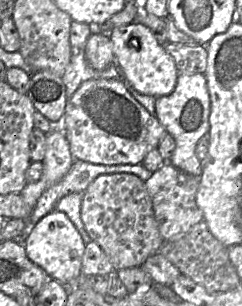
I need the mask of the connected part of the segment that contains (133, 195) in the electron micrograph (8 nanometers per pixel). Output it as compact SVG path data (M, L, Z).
M102 174L95 178L83 192L81 219L88 235L103 249L115 271L140 267L164 242L145 183L134 174Z

